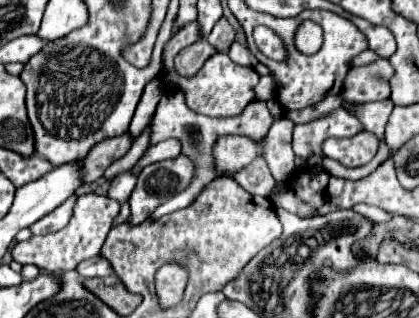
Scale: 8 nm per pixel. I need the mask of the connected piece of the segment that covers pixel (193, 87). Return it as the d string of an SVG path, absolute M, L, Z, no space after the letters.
M189 23L185 25L181 31L177 31L169 43L165 45L165 51L163 51L163 69L161 69L161 75L159 79L167 83L167 89L181 89L185 93L185 99L187 99L187 105L195 111L195 113L203 113L203 115L209 115L209 117L225 117L225 115L239 115L245 105L249 101L255 99L255 85L259 81L259 73L253 69L253 67L241 67L241 65L235 65L229 55L226 53L216 53L199 69L199 73L191 79L181 79L175 69L173 69L173 57L187 45L195 43L199 39L199 33L197 33L197 23Z

